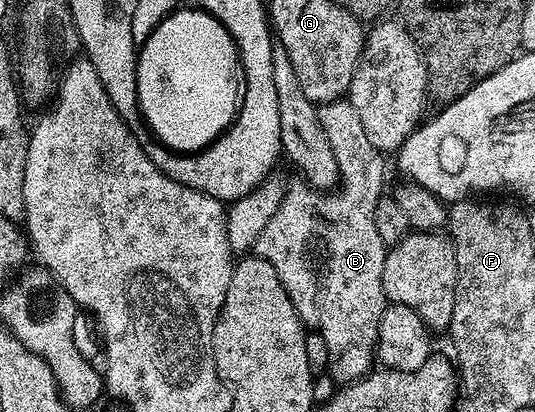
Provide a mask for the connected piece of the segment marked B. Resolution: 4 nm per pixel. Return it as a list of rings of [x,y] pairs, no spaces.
[[[334,98],[324,101],[318,107],[317,118],[319,126],[322,127],[323,134],[327,134],[327,142],[330,143],[331,150],[337,159],[337,171],[339,173],[339,187],[336,190],[318,190],[309,187],[304,182],[298,182],[284,189],[284,196],[279,202],[279,206],[269,215],[267,226],[263,226],[263,230],[257,235],[257,243],[255,245],[256,255],[262,256],[267,262],[271,262],[271,266],[275,268],[275,274],[279,276],[279,282],[283,286],[283,290],[287,290],[287,298],[291,298],[291,302],[295,306],[295,310],[299,314],[302,324],[306,329],[315,331],[321,335],[321,340],[325,343],[325,352],[329,355],[329,372],[335,379],[341,380],[337,382],[352,382],[368,373],[371,365],[375,360],[375,345],[378,343],[377,326],[381,322],[381,313],[387,307],[387,297],[385,295],[385,287],[381,279],[383,278],[383,266],[385,265],[385,253],[387,245],[383,242],[383,238],[379,238],[379,230],[377,223],[373,217],[374,205],[369,204],[369,195],[373,192],[373,187],[384,178],[385,164],[382,153],[377,151],[375,146],[371,146],[371,142],[367,142],[367,134],[363,130],[363,122],[359,122],[359,114],[355,110],[355,106],[351,106],[348,98]]]

